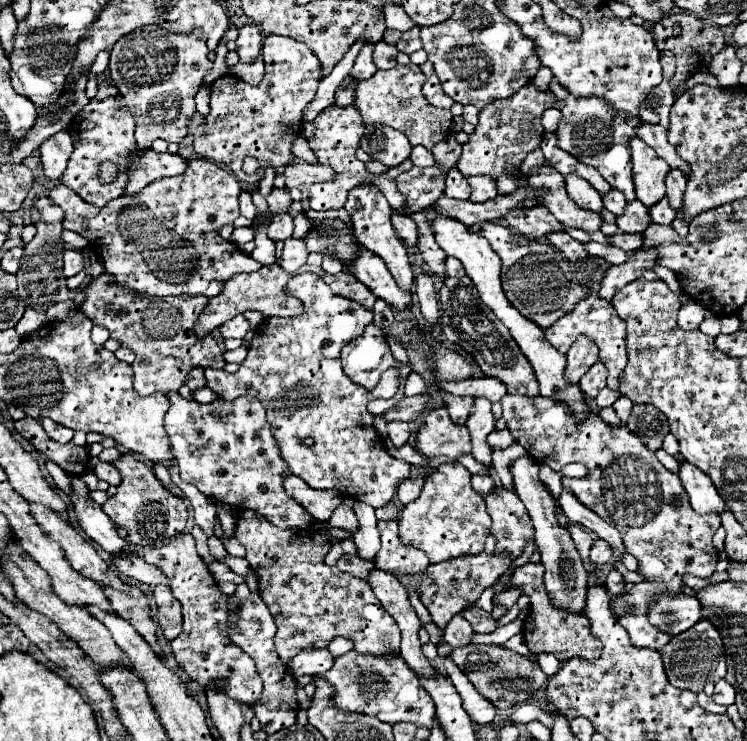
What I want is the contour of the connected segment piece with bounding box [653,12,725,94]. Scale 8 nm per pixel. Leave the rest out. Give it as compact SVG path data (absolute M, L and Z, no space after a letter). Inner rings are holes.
M681 12L681 14L671 14L663 20L659 20L653 28L653 34L655 34L655 46L657 50L671 50L677 58L677 72L671 80L673 88L675 88L675 94L681 94L683 92L683 86L685 82L695 74L695 72L705 72L711 64L711 58L723 50L725 46L725 38L723 38L723 32L687 12ZM673 26L681 26L681 34L679 36L673 36Z

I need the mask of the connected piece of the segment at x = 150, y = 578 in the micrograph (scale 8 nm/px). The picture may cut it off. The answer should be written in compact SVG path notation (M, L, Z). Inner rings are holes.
M123 554L123 556L115 556L115 566L123 576L129 576L141 584L147 586L159 586L159 584L167 584L167 576L163 576L163 572L159 572L159 568L147 564L141 556L137 554Z

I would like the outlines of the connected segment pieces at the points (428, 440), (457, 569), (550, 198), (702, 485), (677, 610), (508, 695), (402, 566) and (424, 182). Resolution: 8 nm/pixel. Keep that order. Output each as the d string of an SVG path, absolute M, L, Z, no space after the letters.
M437 408L425 414L423 426L415 436L415 448L423 456L459 458L471 452L471 436L465 426L451 422L447 408Z
M487 552L479 556L459 556L455 560L431 564L423 572L421 602L427 606L433 622L439 628L445 628L455 614L459 614L467 606L473 606L479 600L481 592L487 586L493 586L509 566L511 566L511 558L507 554L487 554Z
M543 164L539 168L533 168L527 174L527 184L535 190L541 190L541 204L545 208L549 208L549 212L567 226L575 226L581 228L585 232L595 232L601 226L601 216L597 212L583 212L583 208L579 208L565 190L565 178L555 172L555 168L551 168L549 164Z
M687 462L681 464L679 478L683 482L683 488L689 494L689 502L691 502L691 508L695 512L699 512L699 514L709 514L709 512L723 514L729 510L725 500L719 496L717 488L711 484L709 476L705 472L701 472L699 468L695 468L693 464L687 464Z
M659 594L651 600L649 620L661 632L677 636L701 620L701 604L689 594Z
M469 644L469 646L463 646L463 648L455 648L451 652L451 660L461 668L461 672L469 678L469 682L477 688L477 692L483 698L487 698L495 708L503 702L503 710L531 700L533 694L539 692L541 688L545 688L545 684L549 680L537 664L533 664L525 656L511 652L503 646Z
M379 522L379 532L381 532L381 550L377 552L375 558L375 568L391 572L395 576L403 574L421 574L431 562L427 556L415 548L407 548L399 540L399 528L397 522Z
M413 166L409 172L403 172L397 178L397 186L407 200L407 212L415 212L435 204L435 200L445 190L445 180L437 166L431 168Z

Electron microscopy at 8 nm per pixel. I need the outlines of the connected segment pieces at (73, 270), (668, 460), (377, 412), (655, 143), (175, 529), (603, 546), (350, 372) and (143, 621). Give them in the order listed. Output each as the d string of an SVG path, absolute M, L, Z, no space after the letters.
M65 250L63 260L65 260L65 266L63 266L65 276L75 276L81 270L85 270L85 260L79 250Z
M662 448L657 450L655 453L656 453L658 460L668 470L670 470L671 472L676 473L676 474L679 472L679 463L677 462L677 460L673 456L669 455Z
M401 386L401 388L399 388L399 392L397 392L393 398L389 398L389 400L377 398L377 400L369 402L369 404L367 404L367 410L369 410L373 416L381 416L381 414L383 414L383 412L387 412L389 408L393 408L401 398L403 398L403 386Z
M641 124L639 128L637 128L637 136L645 142L645 144L649 144L655 152L657 152L657 156L659 158L663 158L671 168L679 168L683 174L685 174L685 178L691 174L691 168L687 168L687 164L685 164L685 160L675 152L675 148L667 142L667 128L663 128L663 126L659 126L659 124Z
M123 454L115 462L115 466L121 472L123 482L117 486L117 494L109 498L101 508L115 524L121 524L129 532L127 536L129 542L133 542L135 546L155 546L185 530L187 524L185 502L179 496L173 496L169 490L165 490L147 464L139 462L133 454Z
M595 540L595 544L591 546L591 562L593 564L605 564L609 562L613 550L605 540Z
M363 336L363 338L349 342L341 350L341 362L343 362L345 374L355 384L361 384L367 390L373 390L377 386L379 376L387 368L401 370L401 364L393 358L387 340L377 338L377 336L371 336L367 340Z
M131 586L131 592L119 592L113 588L105 588L105 594L113 606L113 610L131 622L131 626L153 646L157 642L157 624L153 622L149 610L149 600L139 586Z

